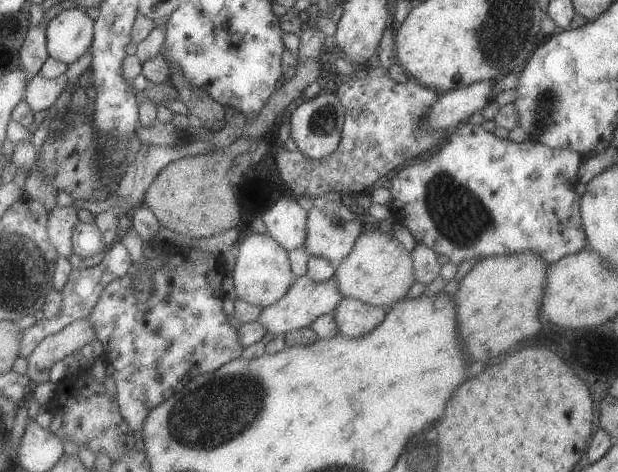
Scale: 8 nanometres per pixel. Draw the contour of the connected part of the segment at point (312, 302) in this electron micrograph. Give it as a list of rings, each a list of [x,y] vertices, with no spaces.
[[[297,277],[286,294],[276,303],[262,308],[256,321],[262,323],[264,331],[272,335],[284,335],[298,329],[309,327],[314,319],[326,314],[333,314],[336,305],[343,299],[340,291],[336,289],[334,278],[322,283],[314,283],[308,277]]]

